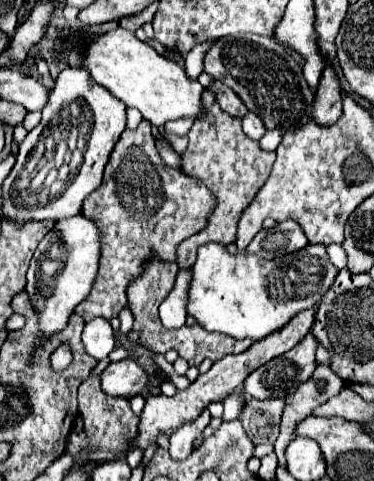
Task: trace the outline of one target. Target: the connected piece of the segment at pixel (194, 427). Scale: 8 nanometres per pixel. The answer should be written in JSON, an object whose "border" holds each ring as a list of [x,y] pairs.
{"border":[[[204,410],[196,420],[188,422],[188,424],[182,424],[182,428],[178,428],[170,436],[170,448],[168,448],[168,452],[170,452],[170,456],[174,460],[184,460],[184,458],[188,458],[194,452],[192,444],[202,434],[202,430],[208,426],[210,418],[212,418],[210,412]]]}

